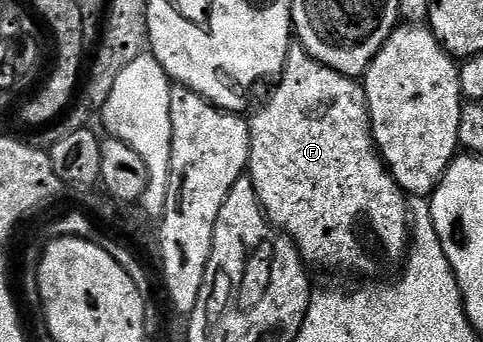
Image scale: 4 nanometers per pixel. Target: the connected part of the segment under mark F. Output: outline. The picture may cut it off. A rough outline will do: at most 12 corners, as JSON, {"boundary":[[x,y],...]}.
{"boundary":[[289,45],[247,175],[306,265],[411,244],[364,87]]}

